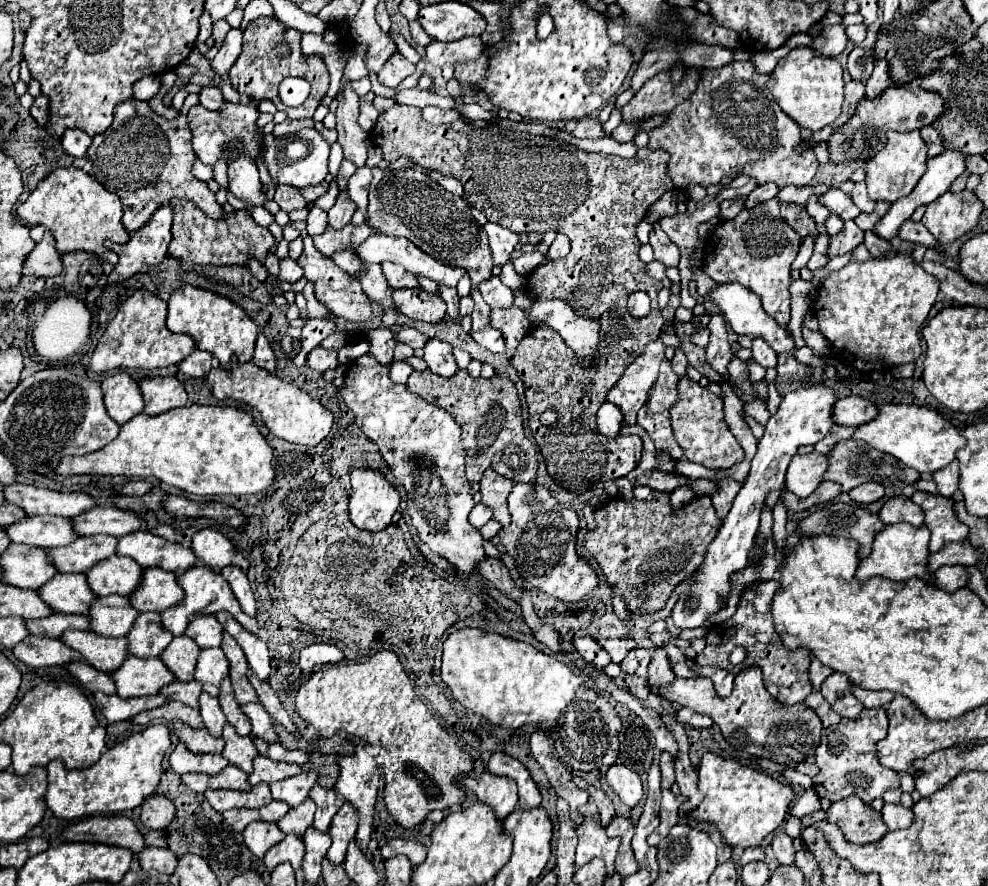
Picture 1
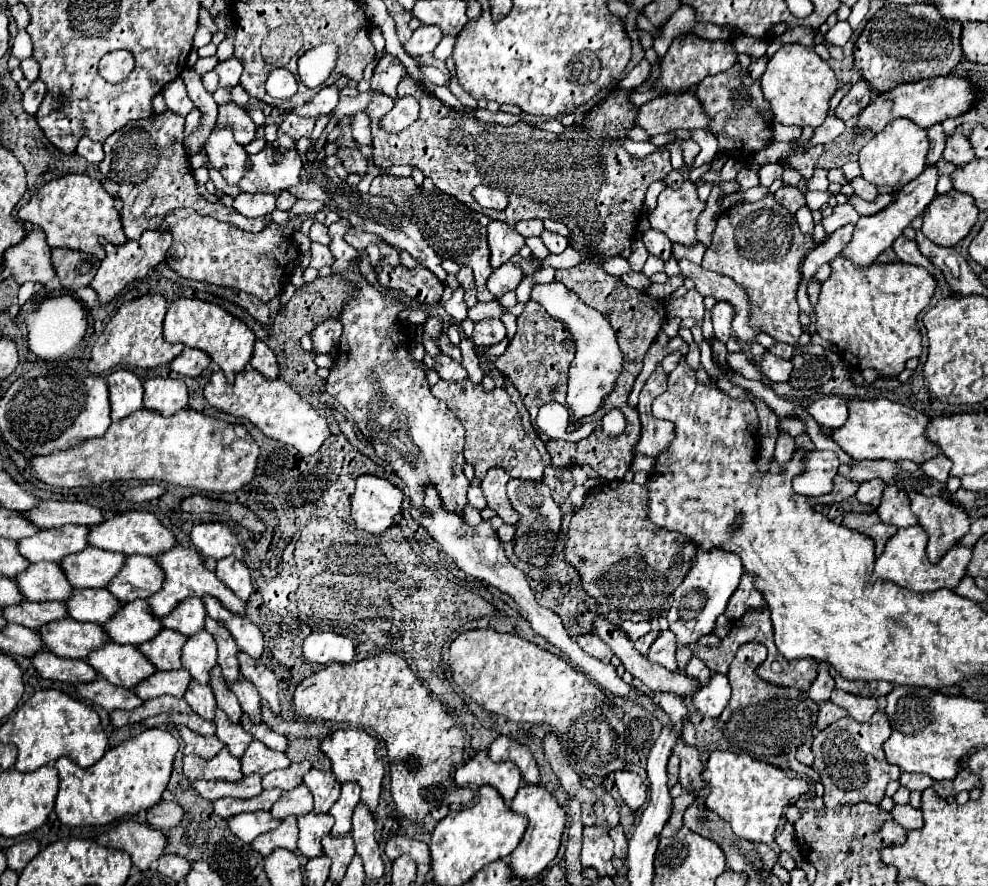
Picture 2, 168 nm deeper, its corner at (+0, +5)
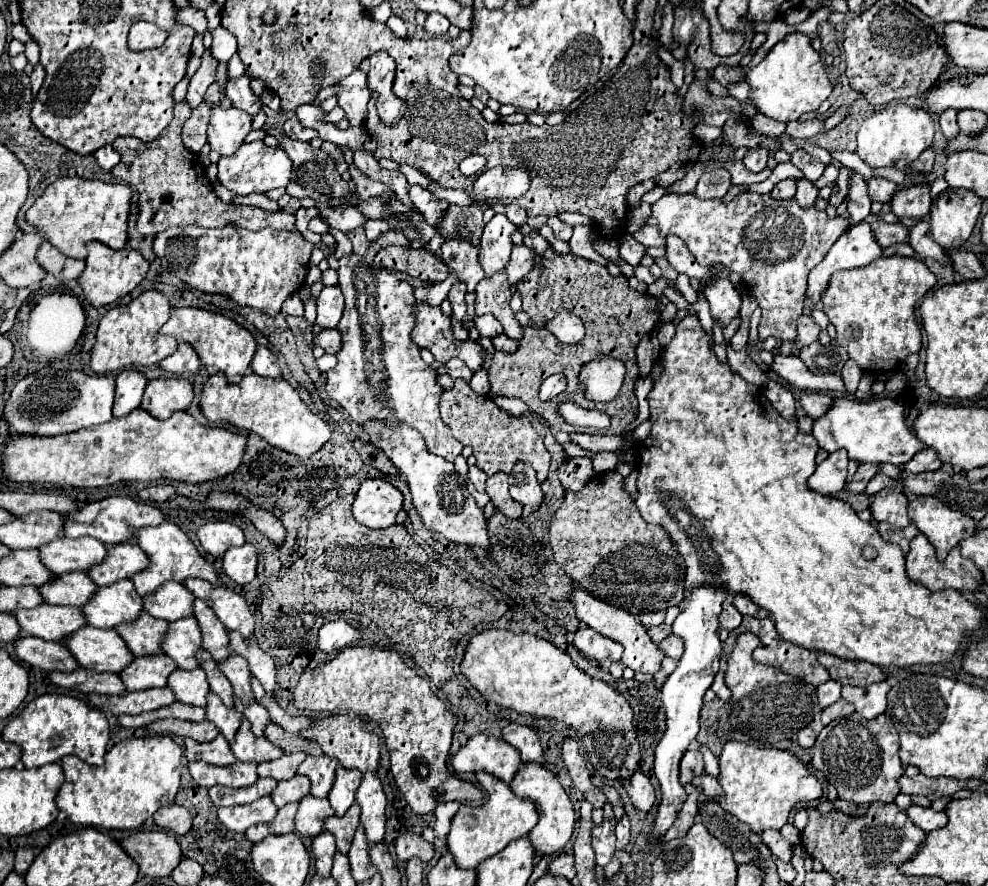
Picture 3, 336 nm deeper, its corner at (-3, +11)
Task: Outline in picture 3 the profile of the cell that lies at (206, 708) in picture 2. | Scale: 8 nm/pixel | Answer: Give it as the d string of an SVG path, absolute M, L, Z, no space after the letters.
M176 669L170 675L168 685L180 703L206 707L206 695L210 693L210 687L206 681L206 673L202 669L194 669L194 671Z

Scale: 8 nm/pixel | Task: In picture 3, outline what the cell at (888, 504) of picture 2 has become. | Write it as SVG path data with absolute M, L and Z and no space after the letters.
M882 489L880 493L876 493L872 497L870 511L872 511L876 521L886 521L886 523L896 525L896 527L906 527L912 523L906 507L908 507L908 499L902 491Z

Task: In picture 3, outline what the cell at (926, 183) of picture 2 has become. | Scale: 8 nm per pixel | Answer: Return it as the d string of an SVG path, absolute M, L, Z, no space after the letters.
M862 221L850 227L828 255L810 271L808 277L808 295L812 301L818 301L822 291L828 287L828 279L838 269L854 269L870 265L874 259L882 257L882 247L878 245L870 223Z

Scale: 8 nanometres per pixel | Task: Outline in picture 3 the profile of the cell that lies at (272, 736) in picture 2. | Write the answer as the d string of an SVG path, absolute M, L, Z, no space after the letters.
M252 703L252 705L248 705L248 707L238 705L238 709L240 709L240 711L244 713L244 717L252 723L252 733L254 733L256 737L264 737L264 729L266 729L266 725L270 723L268 711L266 711L262 705L258 705L258 703Z

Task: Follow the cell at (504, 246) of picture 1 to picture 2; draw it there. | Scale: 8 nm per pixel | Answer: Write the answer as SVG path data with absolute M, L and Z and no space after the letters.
M491 221L487 227L487 243L489 243L489 263L493 269L509 261L517 251L525 245L525 239L507 223Z

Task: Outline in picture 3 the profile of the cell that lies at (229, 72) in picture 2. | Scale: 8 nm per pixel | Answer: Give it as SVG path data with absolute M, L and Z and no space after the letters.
M246 75L232 77L226 85L226 95L234 103L234 107L238 107L250 115L256 115L262 109L258 97L250 89L250 79Z

